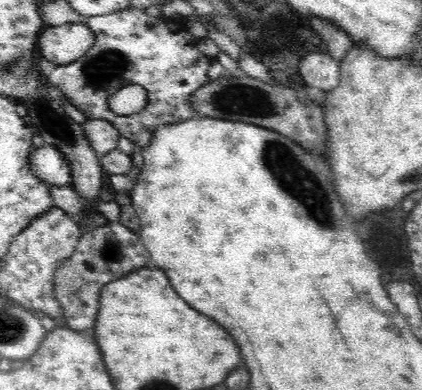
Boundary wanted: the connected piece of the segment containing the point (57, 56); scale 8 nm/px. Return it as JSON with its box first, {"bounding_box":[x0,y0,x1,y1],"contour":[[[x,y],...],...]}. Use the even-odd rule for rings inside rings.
{"bounding_box":[37,23,95,66],"contour":[[[84,23],[45,28],[39,35],[37,55],[57,66],[83,57],[95,43],[95,32]]]}

